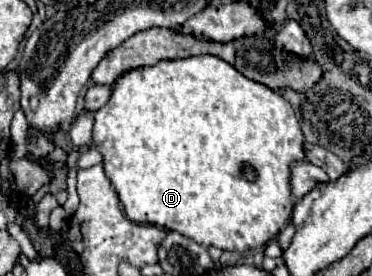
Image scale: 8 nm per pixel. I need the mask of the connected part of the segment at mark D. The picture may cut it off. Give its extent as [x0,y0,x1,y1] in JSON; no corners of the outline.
[92,56,304,252]

